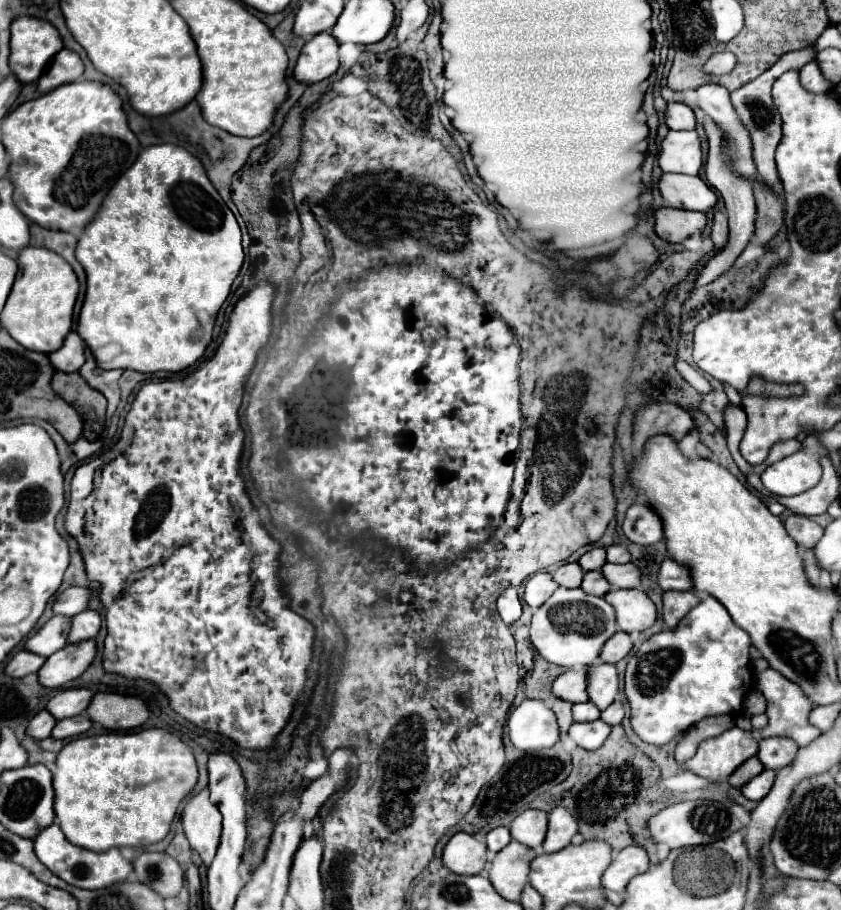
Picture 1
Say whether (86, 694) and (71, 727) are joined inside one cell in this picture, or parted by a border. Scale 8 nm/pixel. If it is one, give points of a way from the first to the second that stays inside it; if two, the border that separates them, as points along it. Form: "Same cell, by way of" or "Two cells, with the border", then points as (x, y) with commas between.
Two cells, with the border (57, 721), (63, 721), (68, 717), (75, 717), (76, 715), (81, 715), (82, 713), (87, 712)

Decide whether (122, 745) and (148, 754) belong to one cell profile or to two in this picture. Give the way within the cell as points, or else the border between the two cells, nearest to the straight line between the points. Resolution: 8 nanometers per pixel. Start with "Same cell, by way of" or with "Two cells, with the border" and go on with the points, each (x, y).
Same cell, by way of (138, 743)

